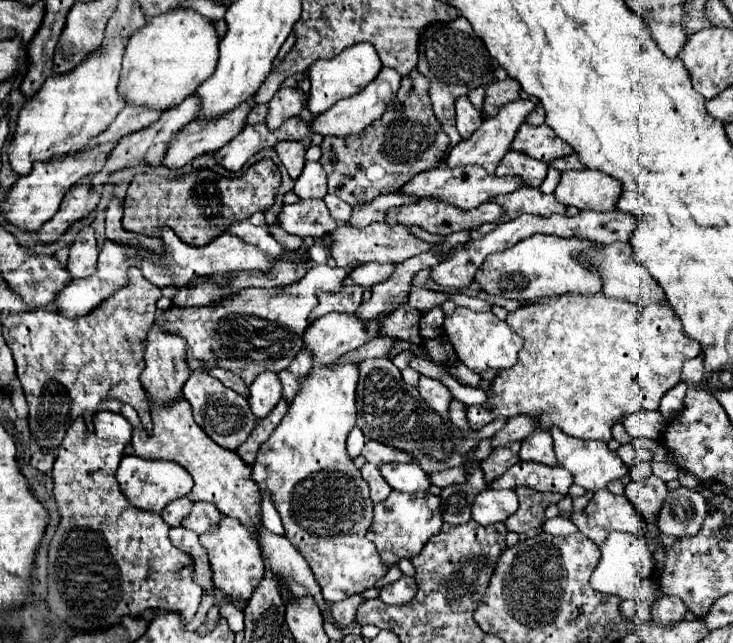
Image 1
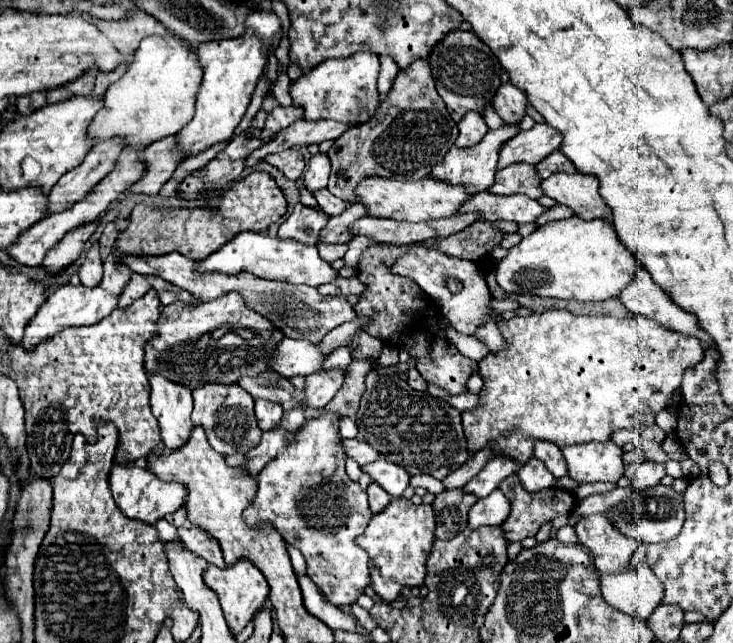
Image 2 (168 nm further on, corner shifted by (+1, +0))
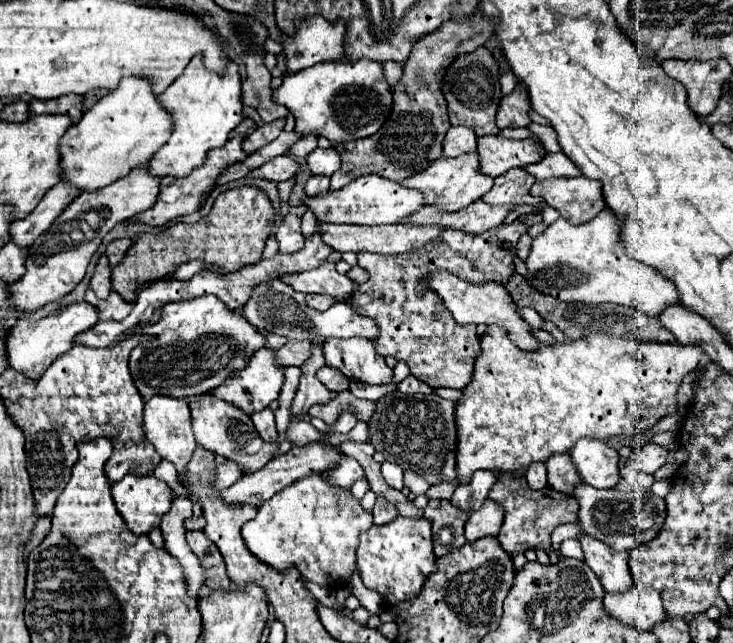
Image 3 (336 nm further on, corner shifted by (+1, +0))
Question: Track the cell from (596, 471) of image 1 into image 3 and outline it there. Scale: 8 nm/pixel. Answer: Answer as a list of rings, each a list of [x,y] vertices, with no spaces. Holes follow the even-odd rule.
[[[581,439],[569,455],[583,483],[597,489],[613,489],[619,481],[619,453],[607,441]]]

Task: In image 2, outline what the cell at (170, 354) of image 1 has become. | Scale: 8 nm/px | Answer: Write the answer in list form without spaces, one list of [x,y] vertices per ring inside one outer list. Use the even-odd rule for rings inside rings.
[[[151,375],[151,411],[159,423],[161,441],[169,451],[183,447],[193,431],[191,389],[175,385],[165,377]]]

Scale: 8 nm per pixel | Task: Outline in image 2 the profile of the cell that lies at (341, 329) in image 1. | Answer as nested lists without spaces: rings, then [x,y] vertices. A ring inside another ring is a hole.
[[[285,337],[271,359],[271,367],[265,373],[273,373],[283,379],[291,379],[295,375],[307,377],[311,373],[321,371],[325,357],[327,355],[319,351],[317,343]]]

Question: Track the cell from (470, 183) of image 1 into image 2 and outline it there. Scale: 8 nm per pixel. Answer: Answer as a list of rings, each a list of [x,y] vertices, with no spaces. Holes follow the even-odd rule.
[[[367,177],[357,185],[353,203],[365,205],[369,217],[387,217],[395,221],[419,223],[419,221],[429,221],[429,219],[451,217],[457,213],[457,209],[467,199],[469,197],[463,187],[447,185],[443,181],[435,181],[433,177],[425,177],[419,181],[395,181],[395,179],[383,179],[383,177]]]

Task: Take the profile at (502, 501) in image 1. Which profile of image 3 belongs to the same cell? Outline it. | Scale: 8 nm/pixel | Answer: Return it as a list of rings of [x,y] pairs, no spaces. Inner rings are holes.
[[[485,499],[481,509],[473,511],[465,523],[467,541],[475,541],[485,535],[497,535],[503,523],[503,515],[505,515],[505,509],[499,503]]]

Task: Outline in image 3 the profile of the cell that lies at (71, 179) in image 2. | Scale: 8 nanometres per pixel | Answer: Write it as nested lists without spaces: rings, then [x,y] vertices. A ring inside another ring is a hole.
[[[59,181],[59,185],[51,187],[25,219],[17,219],[11,225],[11,239],[21,247],[31,245],[43,231],[49,229],[49,225],[59,217],[59,213],[63,213],[63,209],[67,209],[67,205],[79,193],[81,189],[71,185],[69,181]]]

